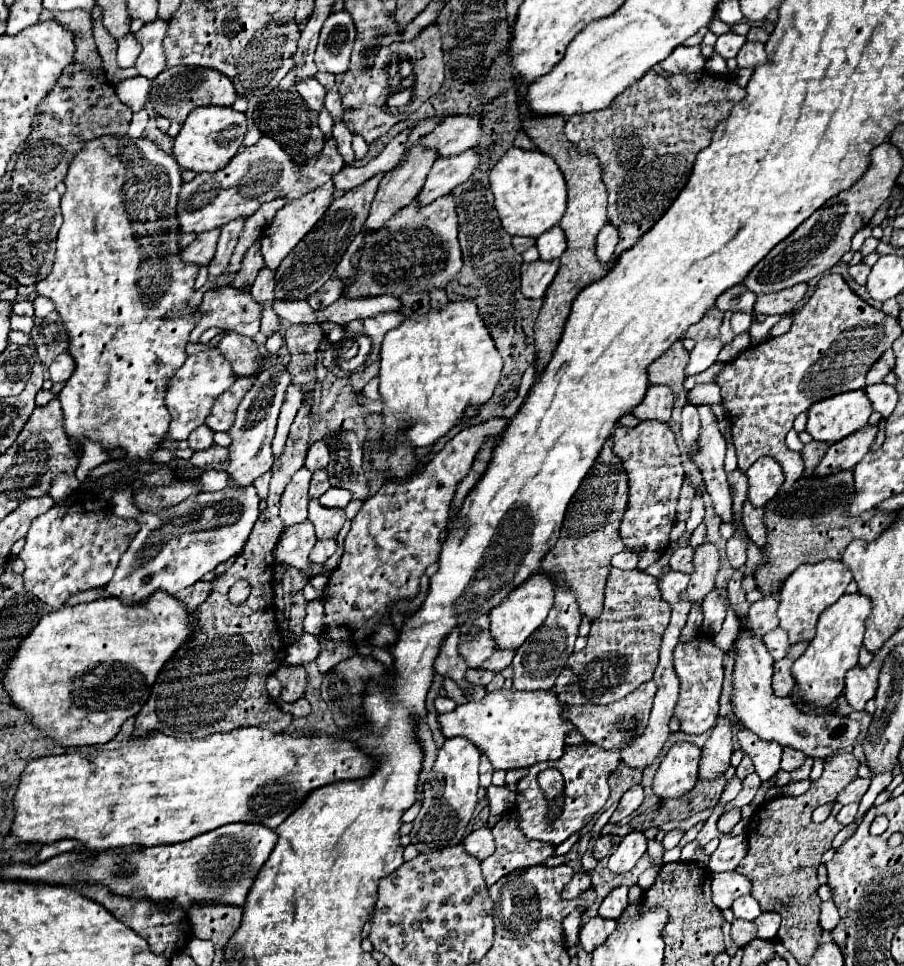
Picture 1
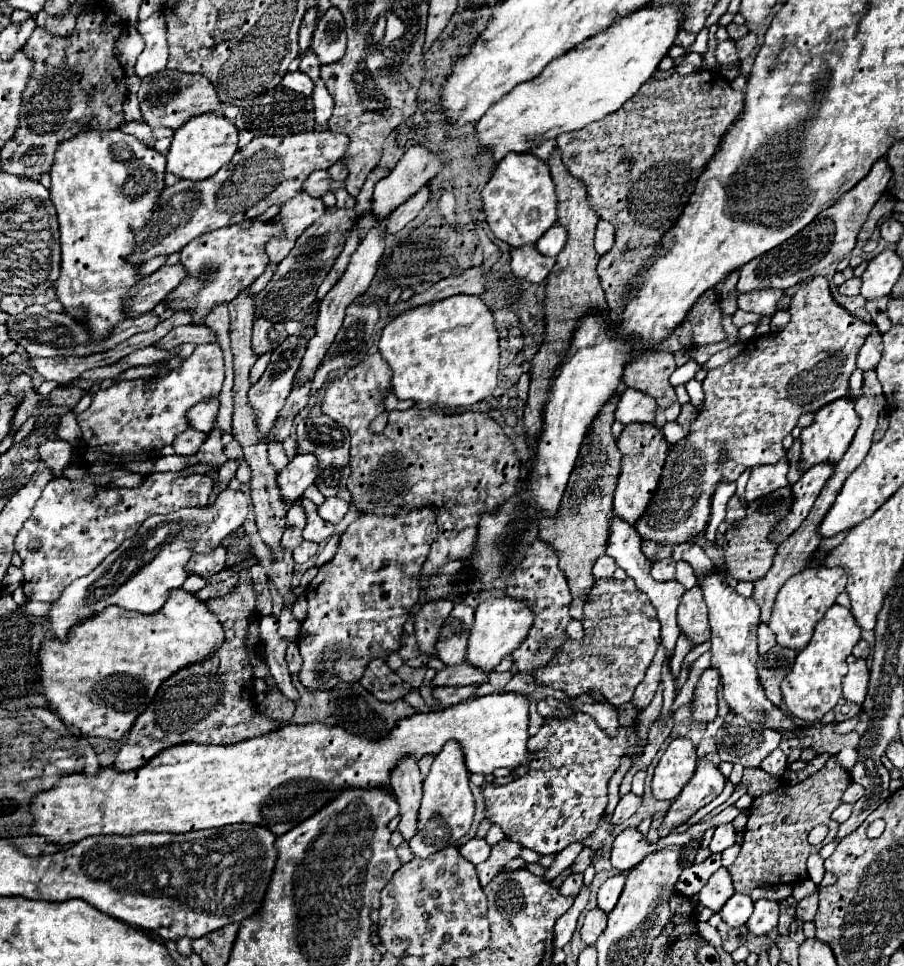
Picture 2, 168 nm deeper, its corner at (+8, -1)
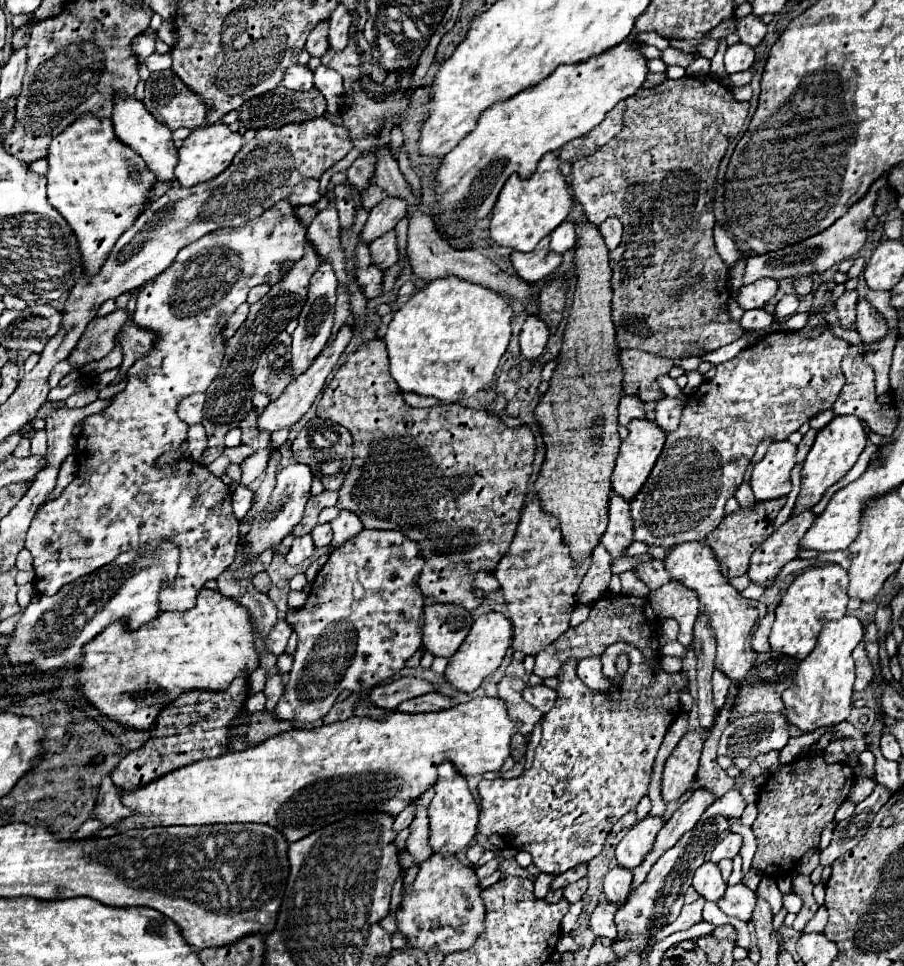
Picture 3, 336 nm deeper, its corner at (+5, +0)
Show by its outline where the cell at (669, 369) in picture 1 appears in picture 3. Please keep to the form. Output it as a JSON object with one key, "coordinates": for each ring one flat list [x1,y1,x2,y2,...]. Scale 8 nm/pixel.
{"coordinates":[[621,350,619,362,623,366,623,392,641,398,643,402,657,402,663,390,657,386,657,376,673,368,671,358,653,356,643,350]]}

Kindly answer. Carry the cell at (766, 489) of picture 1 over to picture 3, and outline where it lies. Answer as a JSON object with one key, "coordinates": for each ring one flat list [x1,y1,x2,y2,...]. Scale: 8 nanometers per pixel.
{"coordinates":[[789,440,773,442,765,454,765,458,755,464,751,476,751,488,755,500,771,500,781,498,791,492,791,470,797,462,795,458,797,446]]}

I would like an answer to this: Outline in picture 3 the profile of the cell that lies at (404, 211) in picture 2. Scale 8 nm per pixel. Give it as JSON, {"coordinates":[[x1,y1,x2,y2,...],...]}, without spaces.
{"coordinates":[[391,230,385,236,381,236,375,242,371,242,369,244,369,254,371,254,371,264,373,266,377,266,381,270,391,268,397,262,397,258,399,258,395,230]]}

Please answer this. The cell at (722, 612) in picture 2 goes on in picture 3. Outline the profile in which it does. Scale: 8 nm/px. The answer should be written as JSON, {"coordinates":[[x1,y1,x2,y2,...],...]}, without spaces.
{"coordinates":[[687,542,687,544,677,544,669,548,663,564,671,580,681,582,683,586,687,586,699,596,699,612,709,614,709,626,715,632,715,642,717,642,715,668,725,672,735,684,739,684,749,672,757,656,751,648,751,634,759,618,765,616,767,612,765,604,759,600,745,600,721,574,717,558,713,556,711,548,705,546,703,542]]}

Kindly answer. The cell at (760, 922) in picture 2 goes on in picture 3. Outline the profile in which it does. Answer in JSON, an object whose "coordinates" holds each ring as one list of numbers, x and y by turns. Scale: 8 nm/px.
{"coordinates":[[763,874,763,876,761,876,761,884,759,884,759,888,757,888,757,894,759,894,761,898,765,898,765,900,771,904,773,914,777,914,777,912,783,908,783,900,781,900,783,894,779,892,775,878]]}

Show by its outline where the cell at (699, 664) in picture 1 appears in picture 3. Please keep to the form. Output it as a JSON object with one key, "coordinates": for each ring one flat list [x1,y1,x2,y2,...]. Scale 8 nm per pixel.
{"coordinates":[[721,670,713,672,713,696,715,696,715,708,717,710,721,710,721,706,725,704,725,698,727,698,727,692,729,692,731,684,733,682]]}

